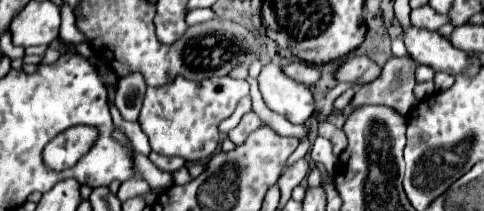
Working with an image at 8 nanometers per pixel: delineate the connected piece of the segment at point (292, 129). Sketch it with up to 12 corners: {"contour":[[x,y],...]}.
{"contour":[[247,77],[252,109],[280,135],[299,137],[303,125],[291,124],[266,106],[258,82]]}

